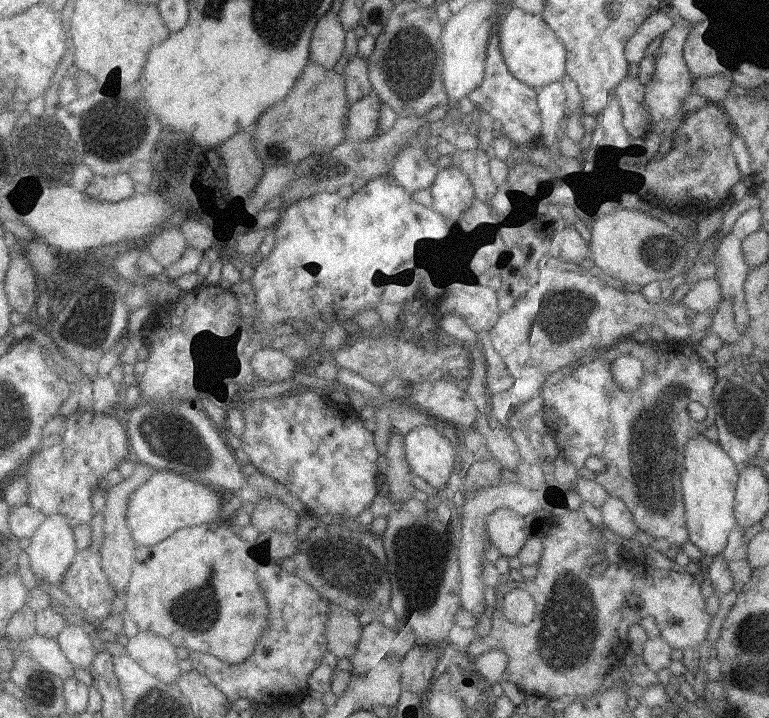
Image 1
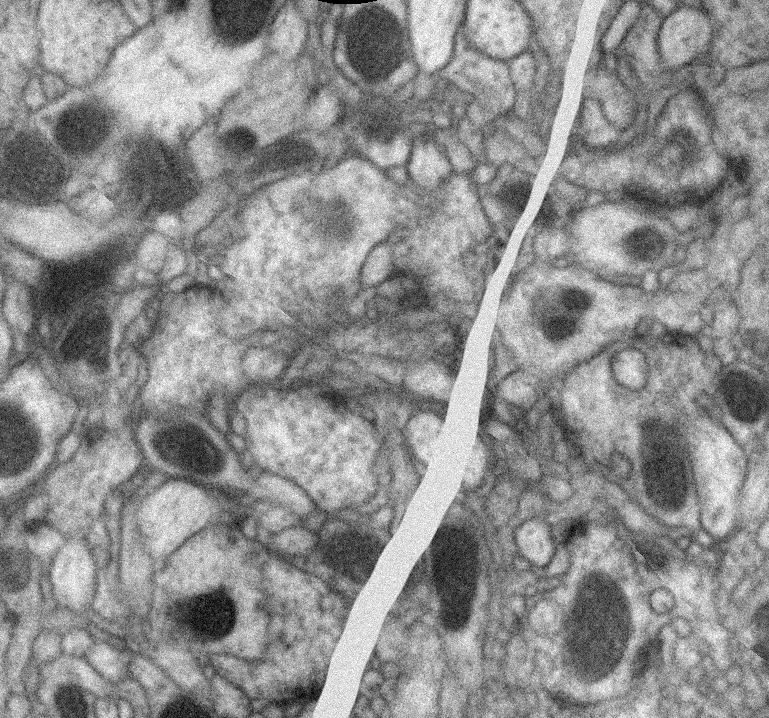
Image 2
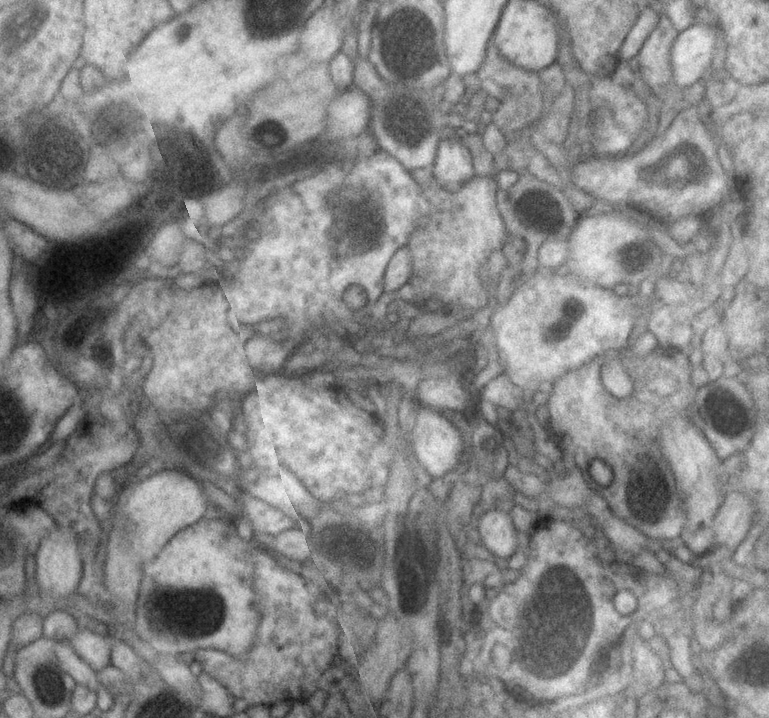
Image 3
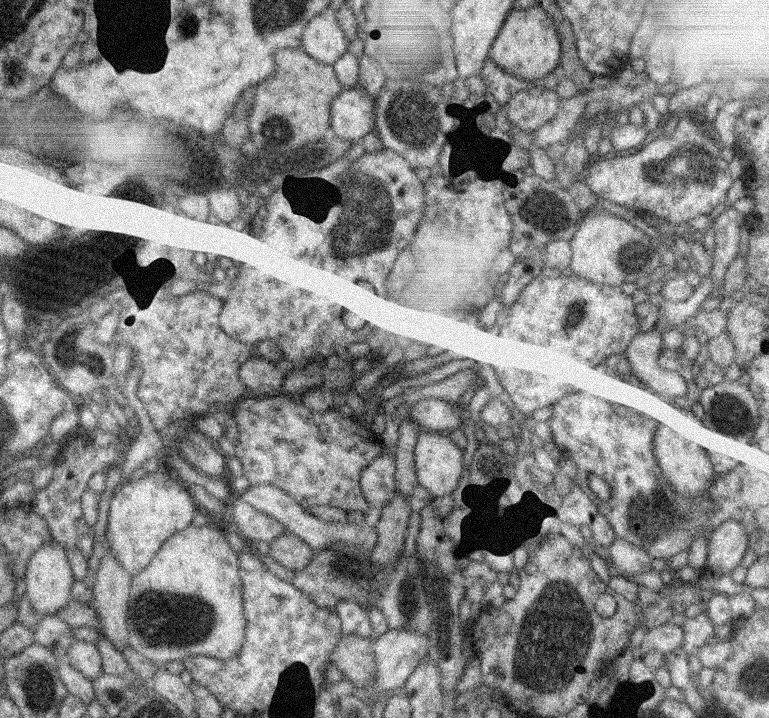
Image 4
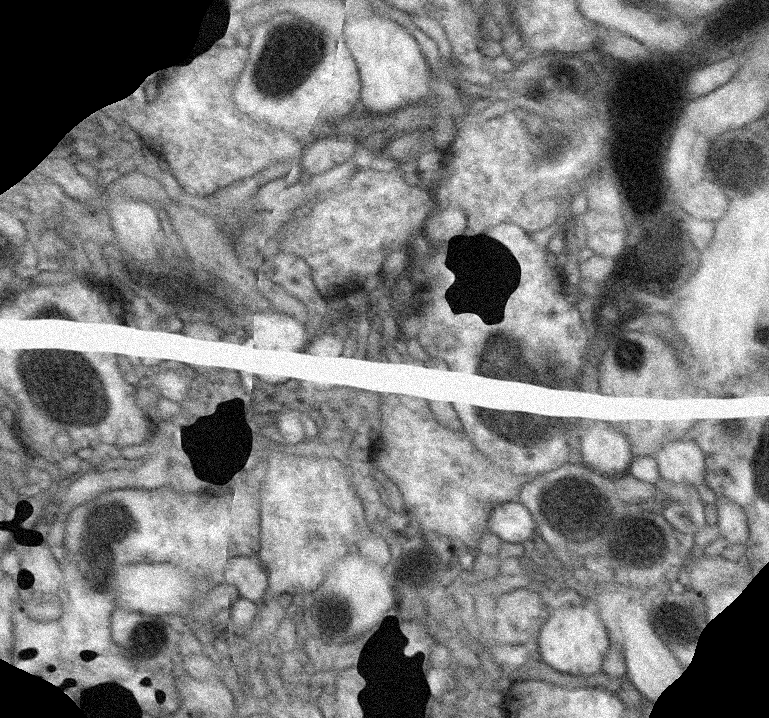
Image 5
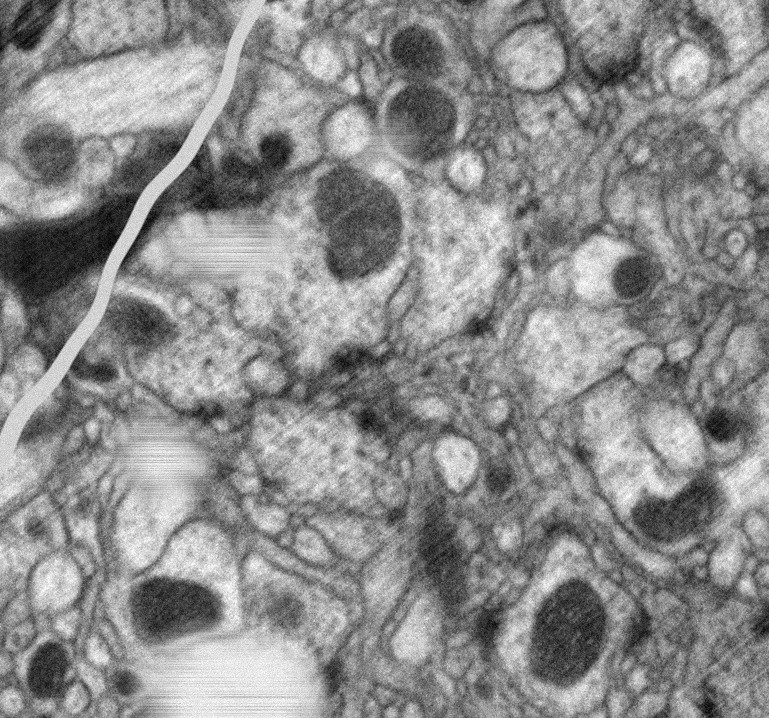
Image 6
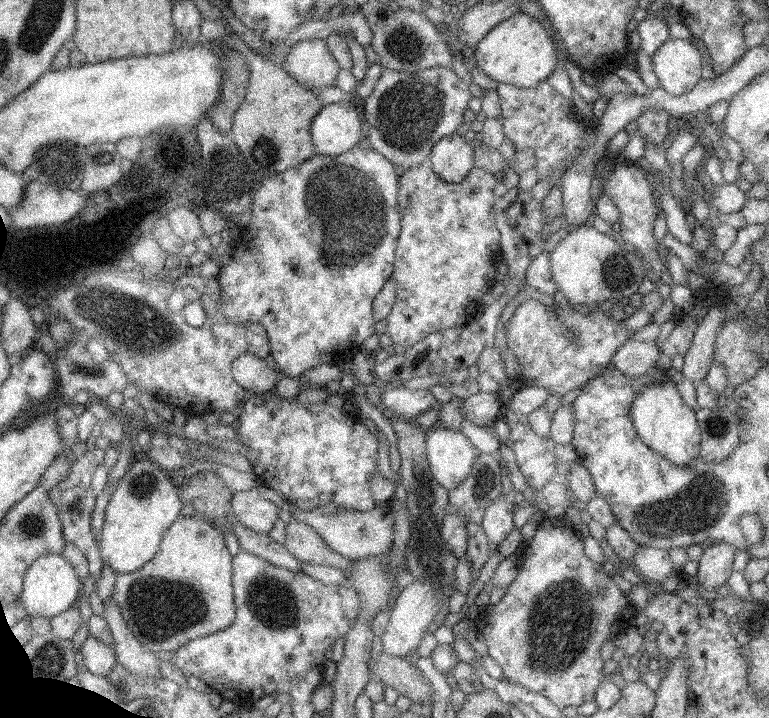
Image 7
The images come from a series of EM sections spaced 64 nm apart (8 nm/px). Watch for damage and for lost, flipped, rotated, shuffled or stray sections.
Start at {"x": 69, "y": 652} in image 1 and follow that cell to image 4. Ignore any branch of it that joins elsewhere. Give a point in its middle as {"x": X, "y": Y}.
{"x": 86, "y": 657}

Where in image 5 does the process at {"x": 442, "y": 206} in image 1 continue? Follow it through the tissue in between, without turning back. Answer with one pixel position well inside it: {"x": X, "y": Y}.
{"x": 509, "y": 521}

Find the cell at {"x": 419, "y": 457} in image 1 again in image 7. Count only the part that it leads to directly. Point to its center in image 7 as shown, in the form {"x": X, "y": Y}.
{"x": 452, "y": 456}

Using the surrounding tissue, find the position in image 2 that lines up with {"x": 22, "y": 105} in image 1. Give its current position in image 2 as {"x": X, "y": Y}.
{"x": 6, "y": 122}

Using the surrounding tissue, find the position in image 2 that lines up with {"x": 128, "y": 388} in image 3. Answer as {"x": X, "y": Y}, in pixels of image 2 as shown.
{"x": 127, "y": 400}

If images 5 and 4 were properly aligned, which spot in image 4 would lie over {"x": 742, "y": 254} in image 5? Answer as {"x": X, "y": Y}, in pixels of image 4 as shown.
{"x": 129, "y": 89}

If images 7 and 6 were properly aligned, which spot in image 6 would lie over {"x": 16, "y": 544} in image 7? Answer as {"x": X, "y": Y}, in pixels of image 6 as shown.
{"x": 21, "y": 547}

